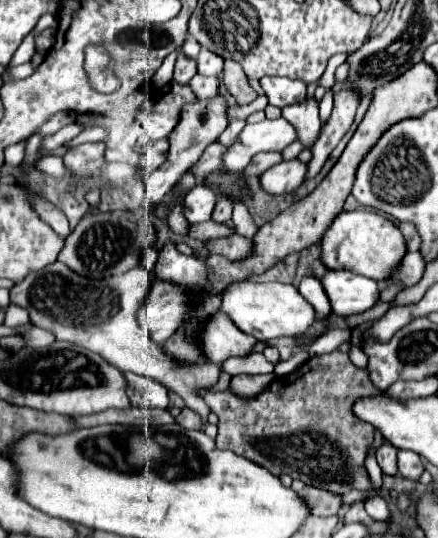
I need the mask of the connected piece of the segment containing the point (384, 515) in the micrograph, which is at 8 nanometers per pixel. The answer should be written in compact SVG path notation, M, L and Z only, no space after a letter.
M375 497L375 499L369 499L365 503L365 511L369 513L369 517L373 517L375 521L387 521L391 517L389 513L389 507L387 507L387 501L383 497Z

